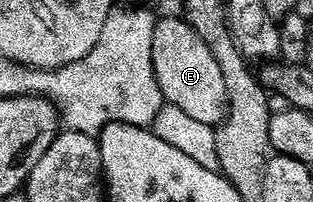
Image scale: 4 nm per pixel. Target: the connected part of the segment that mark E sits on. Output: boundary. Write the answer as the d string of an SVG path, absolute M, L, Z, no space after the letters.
M179 17L157 21L154 28L153 68L167 105L182 108L182 112L186 112L191 120L213 128L225 121L228 98L222 68L218 68L214 52L210 52L202 36L187 21Z

